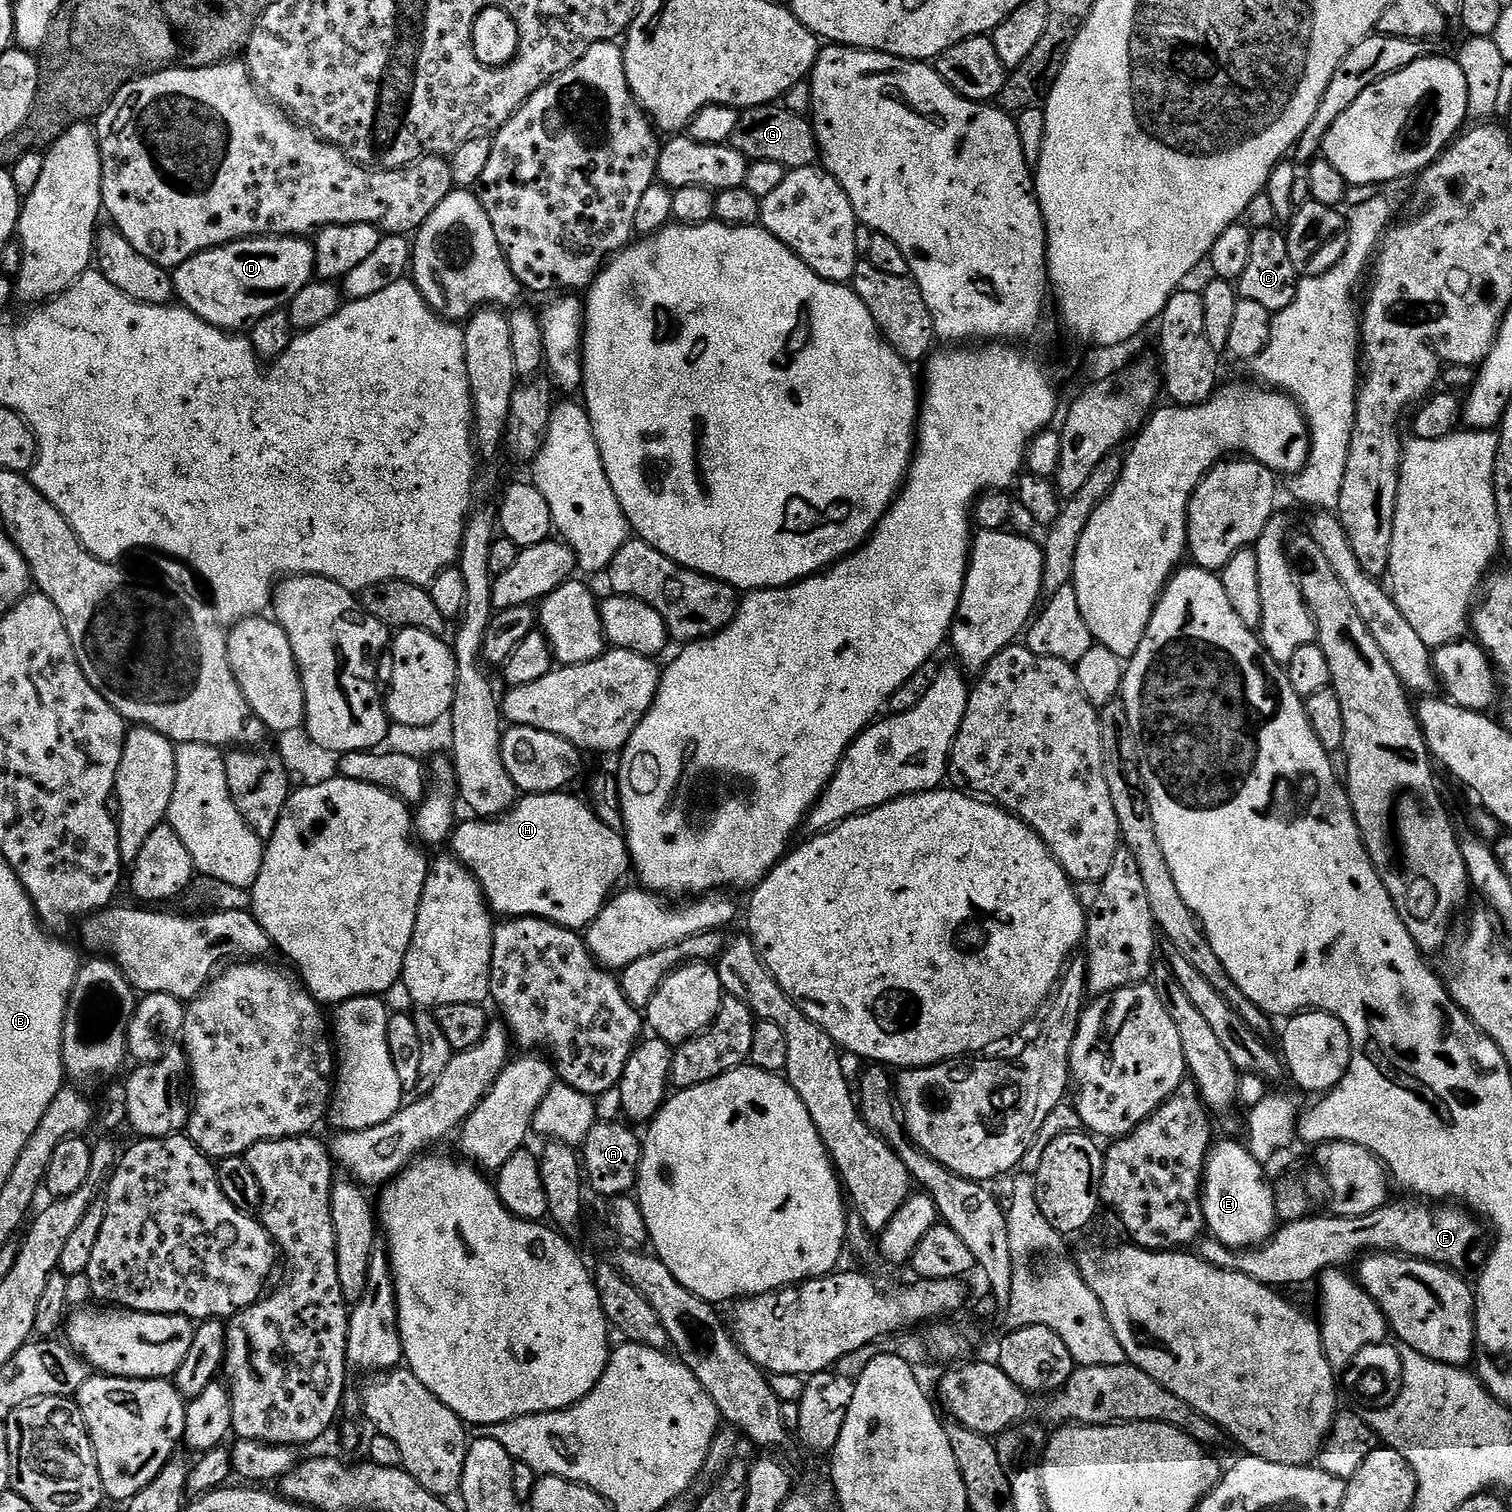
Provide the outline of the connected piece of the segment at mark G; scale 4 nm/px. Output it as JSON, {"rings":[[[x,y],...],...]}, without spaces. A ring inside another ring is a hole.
{"rings":[[[776,102],[743,109],[730,143],[749,161],[778,162],[786,170],[807,168],[815,165],[818,160],[816,129],[812,127],[811,119],[807,115],[791,112]]]}

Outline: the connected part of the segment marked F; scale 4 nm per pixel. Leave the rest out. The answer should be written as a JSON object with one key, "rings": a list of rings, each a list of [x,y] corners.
{"rings":[[[1392,1202],[1358,1218],[1309,1214],[1300,1220],[1284,1222],[1273,1232],[1272,1239],[1247,1250],[1233,1250],[1221,1240],[1204,1238],[1199,1241],[1198,1255],[1216,1268],[1241,1272],[1269,1286],[1315,1281],[1328,1268],[1340,1268],[1347,1260],[1355,1261],[1361,1254],[1374,1252],[1413,1256],[1415,1260],[1429,1260],[1464,1274],[1467,1268],[1475,1269],[1482,1260],[1479,1223],[1463,1206],[1429,1206],[1416,1202],[1411,1208],[1408,1204]]]}

